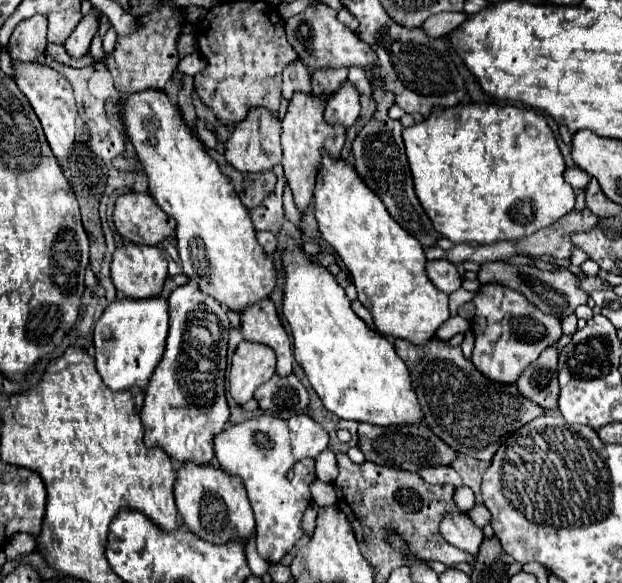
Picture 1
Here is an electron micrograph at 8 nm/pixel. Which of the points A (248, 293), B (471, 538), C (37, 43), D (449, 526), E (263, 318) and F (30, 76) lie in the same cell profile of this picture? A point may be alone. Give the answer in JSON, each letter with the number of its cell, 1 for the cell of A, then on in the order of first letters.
{"A":1,"B":2,"C":3,"D":2,"E":4,"F":5}

